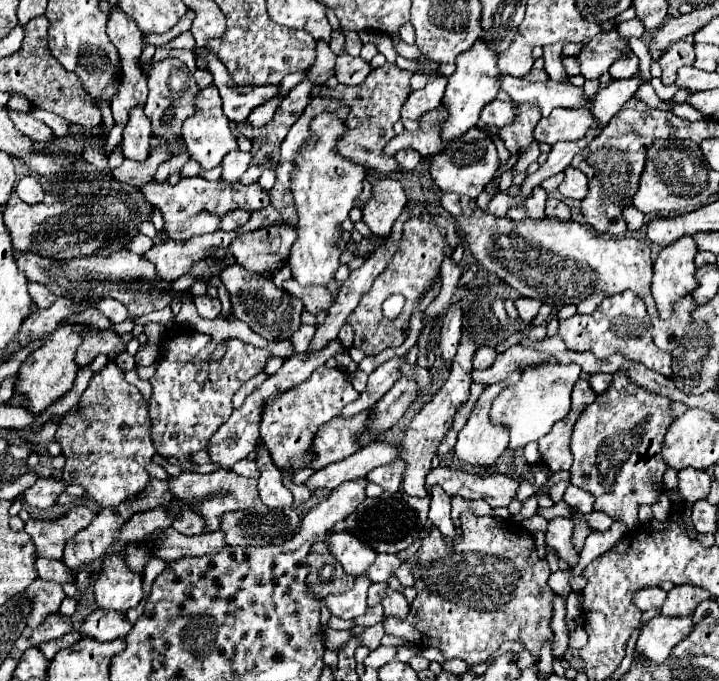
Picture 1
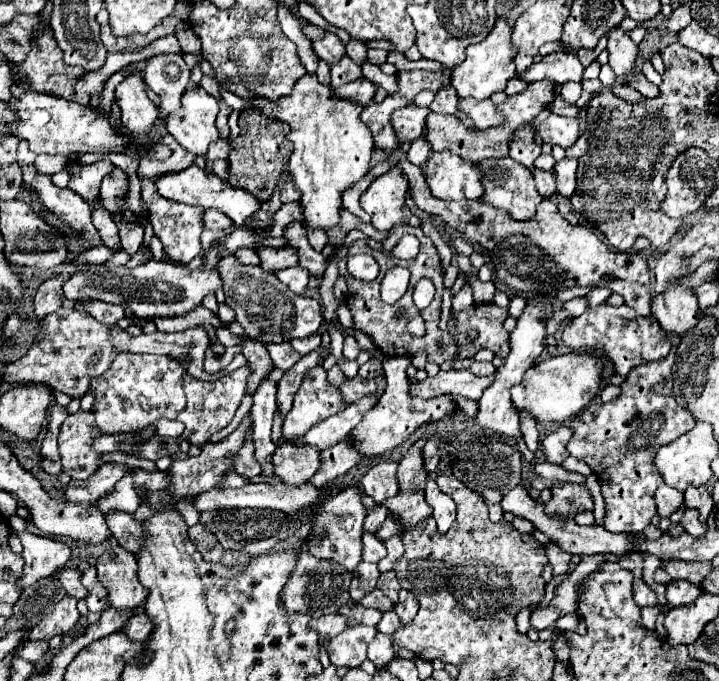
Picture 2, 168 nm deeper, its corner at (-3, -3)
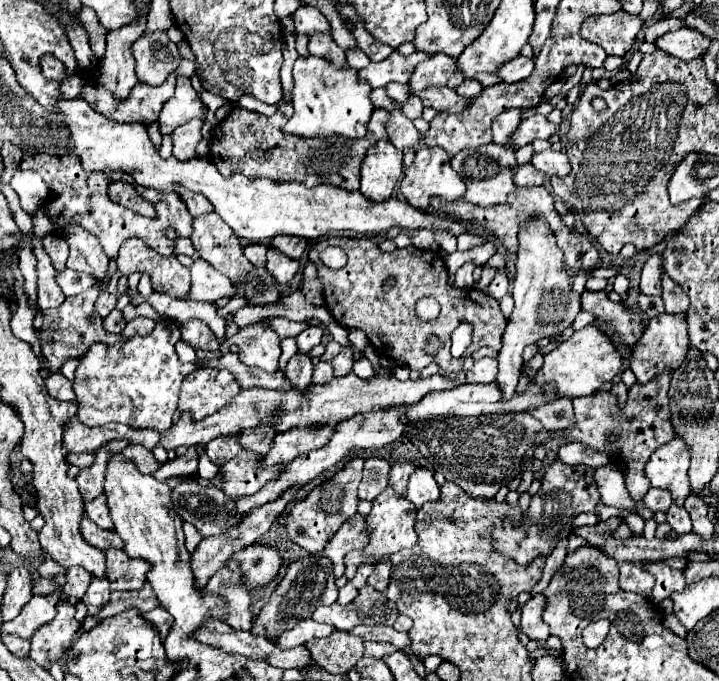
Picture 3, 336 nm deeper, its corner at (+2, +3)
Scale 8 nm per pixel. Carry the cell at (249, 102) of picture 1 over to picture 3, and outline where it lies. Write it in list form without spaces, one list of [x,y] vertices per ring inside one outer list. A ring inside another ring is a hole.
[[[306,56],[296,60],[292,76],[294,76],[294,90],[292,90],[294,116],[292,120],[286,122],[284,132],[298,134],[304,138],[330,136],[330,134],[362,138],[368,132],[366,122],[370,120],[370,114],[374,110],[368,98],[372,88],[368,86],[368,82],[358,78],[358,70],[350,66],[338,68],[324,58]]]

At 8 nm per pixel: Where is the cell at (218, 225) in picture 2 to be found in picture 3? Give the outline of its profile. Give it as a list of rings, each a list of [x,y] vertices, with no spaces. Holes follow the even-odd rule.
[[[184,186],[176,188],[176,194],[184,200],[188,212],[192,216],[200,216],[200,214],[208,214],[212,212],[212,204],[208,202],[208,198],[204,198],[202,194],[192,194],[192,190],[184,190]]]

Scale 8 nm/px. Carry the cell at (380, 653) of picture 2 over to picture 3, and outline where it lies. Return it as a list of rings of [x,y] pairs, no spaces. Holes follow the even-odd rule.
[[[364,642],[364,648],[366,648],[364,656],[370,656],[370,658],[384,658],[396,652],[396,648],[386,642]]]

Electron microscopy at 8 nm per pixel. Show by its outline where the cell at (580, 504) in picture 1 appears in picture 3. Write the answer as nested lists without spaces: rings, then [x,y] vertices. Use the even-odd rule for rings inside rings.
[[[554,460],[544,470],[542,486],[538,494],[532,496],[532,502],[528,510],[522,512],[522,522],[514,526],[510,520],[496,520],[492,530],[492,548],[500,554],[506,554],[506,558],[512,558],[520,566],[528,566],[538,556],[550,556],[550,552],[556,548],[556,542],[560,538],[568,538],[572,532],[572,522],[582,512],[594,512],[596,504],[600,502],[600,494],[594,482],[594,476],[588,474],[588,466],[568,466],[562,460]]]

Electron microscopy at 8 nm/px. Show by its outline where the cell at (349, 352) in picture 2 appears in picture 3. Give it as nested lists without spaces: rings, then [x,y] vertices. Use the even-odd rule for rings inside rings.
[[[344,348],[334,360],[332,360],[332,366],[334,366],[334,376],[344,376],[344,374],[350,374],[352,372],[352,364],[354,364],[354,358],[352,358],[352,350],[350,348]]]

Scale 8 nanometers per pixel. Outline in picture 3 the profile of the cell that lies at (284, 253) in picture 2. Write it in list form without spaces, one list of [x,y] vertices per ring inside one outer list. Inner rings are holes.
[[[276,236],[272,240],[272,246],[278,248],[282,254],[294,258],[294,260],[300,260],[300,256],[304,254],[304,250],[308,248],[308,240],[304,238],[296,238],[296,236]]]

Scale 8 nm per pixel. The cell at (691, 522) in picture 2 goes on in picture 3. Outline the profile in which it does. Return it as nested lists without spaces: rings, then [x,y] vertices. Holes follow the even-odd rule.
[[[672,504],[670,510],[666,512],[666,522],[670,524],[672,532],[676,532],[676,534],[688,534],[688,532],[692,532],[692,520],[690,520],[690,514],[686,512],[684,506]]]

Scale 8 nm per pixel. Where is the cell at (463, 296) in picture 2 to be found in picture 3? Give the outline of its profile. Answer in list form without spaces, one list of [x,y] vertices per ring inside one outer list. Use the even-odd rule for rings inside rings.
[[[466,262],[466,264],[462,264],[462,268],[456,272],[456,280],[454,280],[454,284],[456,284],[458,288],[472,288],[472,284],[474,284],[474,280],[472,280],[472,272],[474,272],[474,268],[476,268],[474,262]]]

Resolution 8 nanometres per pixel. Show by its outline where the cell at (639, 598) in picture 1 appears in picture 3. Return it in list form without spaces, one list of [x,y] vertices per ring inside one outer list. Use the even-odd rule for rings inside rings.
[[[624,562],[624,564],[620,564],[620,586],[628,592],[636,592],[636,594],[648,598],[652,594],[654,578],[650,572],[642,570],[640,566],[636,566],[632,562]]]

